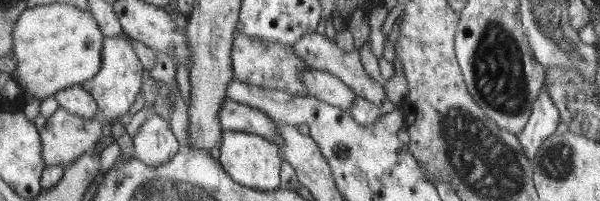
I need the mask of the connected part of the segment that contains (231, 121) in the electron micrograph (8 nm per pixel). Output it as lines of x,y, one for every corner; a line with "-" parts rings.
227,98
221,108
221,125
223,131
244,131
254,133
272,142
281,141
283,137
277,125
265,111

